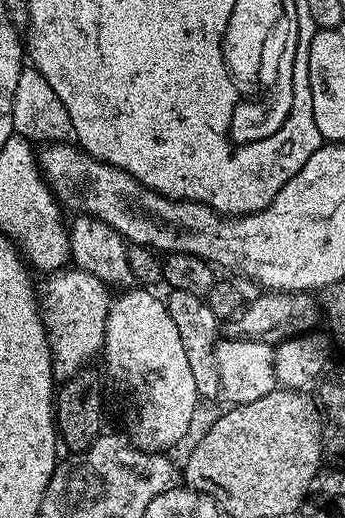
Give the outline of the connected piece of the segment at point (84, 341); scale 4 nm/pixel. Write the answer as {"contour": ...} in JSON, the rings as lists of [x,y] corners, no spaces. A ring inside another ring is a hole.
{"contour":[[[64,268],[48,278],[51,279],[37,290],[39,313],[43,315],[47,344],[51,348],[51,371],[56,379],[66,380],[84,369],[90,363],[87,361],[102,351],[113,294],[96,276],[76,268]]]}

